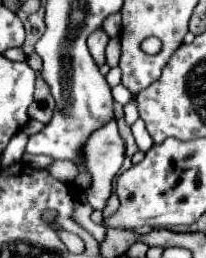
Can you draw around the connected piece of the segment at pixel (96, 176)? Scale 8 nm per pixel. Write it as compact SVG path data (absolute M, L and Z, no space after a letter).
M109 122L101 130L91 134L85 144L83 158L83 164L93 176L93 188L85 192L87 201L93 208L103 210L111 194L111 182L125 160L125 140L121 140L117 132L117 122Z

